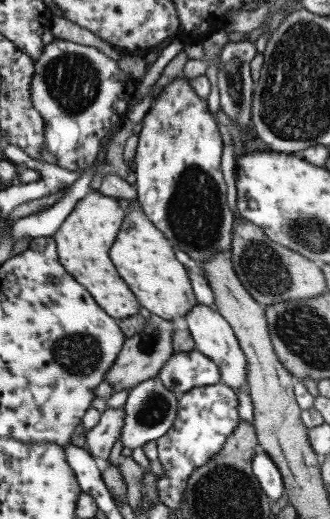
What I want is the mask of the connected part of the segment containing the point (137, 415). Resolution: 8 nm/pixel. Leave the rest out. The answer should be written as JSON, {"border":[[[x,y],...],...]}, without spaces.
{"border":[[[156,375],[152,378],[138,382],[132,389],[128,390],[128,397],[123,406],[124,425],[120,429],[120,442],[123,447],[136,449],[144,443],[156,441],[172,426],[177,413],[178,395],[168,391]]]}

